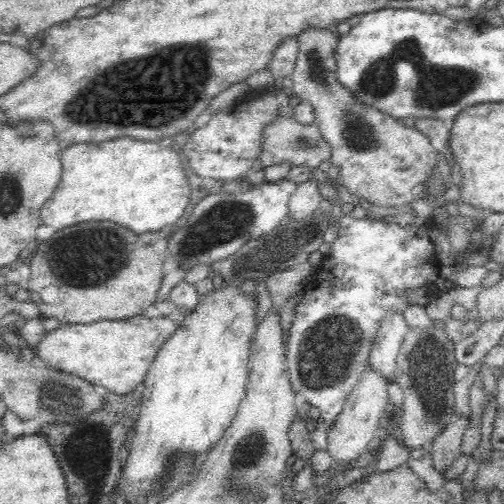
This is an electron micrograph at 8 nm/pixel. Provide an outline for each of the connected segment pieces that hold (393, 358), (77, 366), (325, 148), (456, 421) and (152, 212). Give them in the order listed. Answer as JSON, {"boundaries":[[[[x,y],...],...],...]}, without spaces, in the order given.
{"boundaries":[[[[403,314],[386,316],[372,345],[368,370],[373,370],[387,381],[394,380],[400,348],[408,330]]],[[[137,315],[126,320],[100,320],[92,324],[64,324],[58,330],[47,332],[41,339],[38,348],[40,363],[53,369],[67,372],[78,376],[92,384],[104,387],[108,394],[119,396],[129,395],[136,391],[138,385],[144,382],[148,369],[164,346],[164,341],[168,340],[178,328],[182,326],[180,319],[171,317],[160,317],[148,319],[143,315]]],[[[278,116],[270,120],[262,128],[262,140],[260,140],[260,154],[256,158],[255,168],[266,168],[274,164],[287,162],[289,166],[306,166],[311,170],[317,169],[319,164],[331,160],[331,146],[321,135],[319,122],[312,124],[300,124],[294,116]]],[[[453,415],[452,422],[444,428],[444,432],[432,442],[431,459],[434,471],[444,474],[446,469],[454,462],[460,454],[462,436],[466,429],[471,425],[469,424],[469,417],[458,417]]],[[[120,137],[97,145],[73,144],[63,149],[61,163],[63,173],[60,182],[39,212],[42,225],[52,226],[55,230],[88,220],[112,220],[130,228],[136,234],[154,232],[166,224],[174,224],[182,216],[190,200],[186,165],[171,146],[162,146],[160,142],[144,142],[134,140],[132,137]]]]}

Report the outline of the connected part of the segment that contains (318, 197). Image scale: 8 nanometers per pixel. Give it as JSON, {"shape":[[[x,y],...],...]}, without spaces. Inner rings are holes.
{"shape":[[[312,177],[305,182],[296,184],[296,190],[292,192],[289,198],[288,214],[294,220],[309,217],[314,210],[319,208],[323,197],[318,188],[318,181],[315,177]]]}

